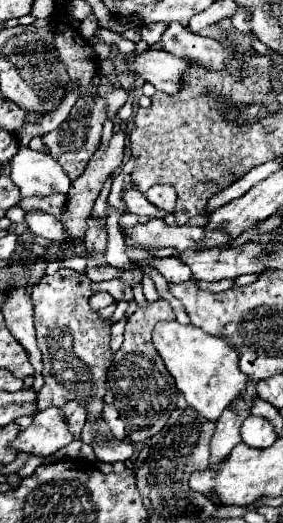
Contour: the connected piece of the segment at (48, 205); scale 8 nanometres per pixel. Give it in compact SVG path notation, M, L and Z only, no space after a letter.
M53 194L53 196L41 196L41 198L21 198L19 204L23 210L43 210L43 212L49 212L51 216L57 216L61 218L61 212L63 212L63 206L65 206L65 196L63 194Z

